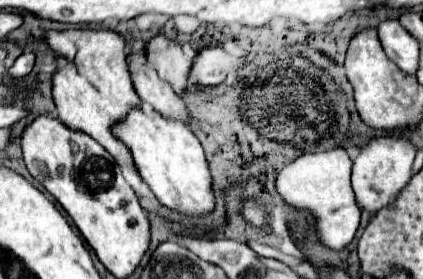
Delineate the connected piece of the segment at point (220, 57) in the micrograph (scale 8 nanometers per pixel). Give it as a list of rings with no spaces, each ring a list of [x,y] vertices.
[[[208,46],[202,48],[192,64],[190,76],[196,78],[198,86],[214,86],[226,78],[226,68],[238,68],[244,62],[248,62],[250,56],[230,56],[220,46]]]

